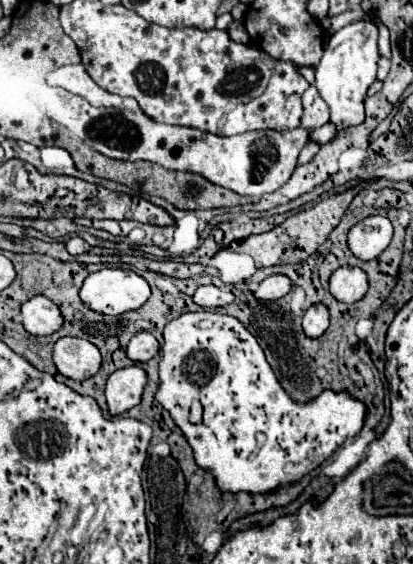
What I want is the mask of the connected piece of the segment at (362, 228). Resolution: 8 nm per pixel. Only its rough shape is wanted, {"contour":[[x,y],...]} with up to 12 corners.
{"contour":[[368,216],[348,234],[360,260],[374,260],[392,240],[384,216]]}

